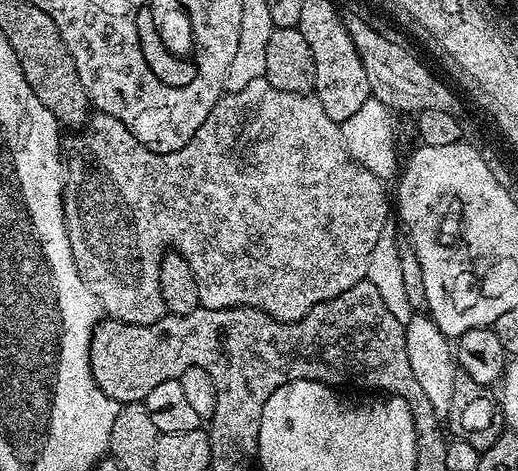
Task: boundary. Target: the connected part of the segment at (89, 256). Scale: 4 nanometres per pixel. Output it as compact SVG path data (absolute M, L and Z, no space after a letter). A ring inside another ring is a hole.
M265 78L257 82L249 82L249 86L241 86L241 90L236 92L227 92L219 97L219 101L213 106L213 110L209 110L209 118L205 118L205 122L201 122L201 130L197 130L197 134L193 134L193 138L185 146L181 146L181 150L170 152L169 154L157 154L153 150L149 150L141 142L137 142L137 138L133 138L133 134L129 134L129 130L125 130L125 126L121 122L117 122L117 118L113 118L109 114L96 111L90 117L84 127L81 127L74 134L69 135L65 140L65 179L63 182L63 221L67 227L69 234L69 246L71 253L75 259L77 270L81 274L81 282L85 282L85 286L89 286L89 290L93 290L93 294L97 298L97 302L105 309L106 315L112 320L117 320L121 324L152 324L157 322L163 316L168 315L165 303L161 300L161 289L158 281L159 263L168 249L178 252L188 262L190 269L193 271L197 282L197 290L199 291L199 302L205 308L256 308L265 314L269 314L275 320L290 322L299 320L305 314L309 314L309 310L313 310L313 306L317 306L326 300L337 298L341 294L345 294L345 290L349 290L349 286L357 286L357 282L367 279L367 271L369 270L369 254L373 254L373 246L377 246L377 238L381 238L384 228L388 227L389 220L387 215L392 215L393 204L389 199L388 185L381 179L377 178L377 174L373 174L369 170L365 170L363 166L358 164L347 152L347 147L343 141L343 130L340 124L333 118L329 118L329 114L325 114L325 109L321 107L321 102L313 94L289 94L289 90L277 90L277 86L273 86Z

